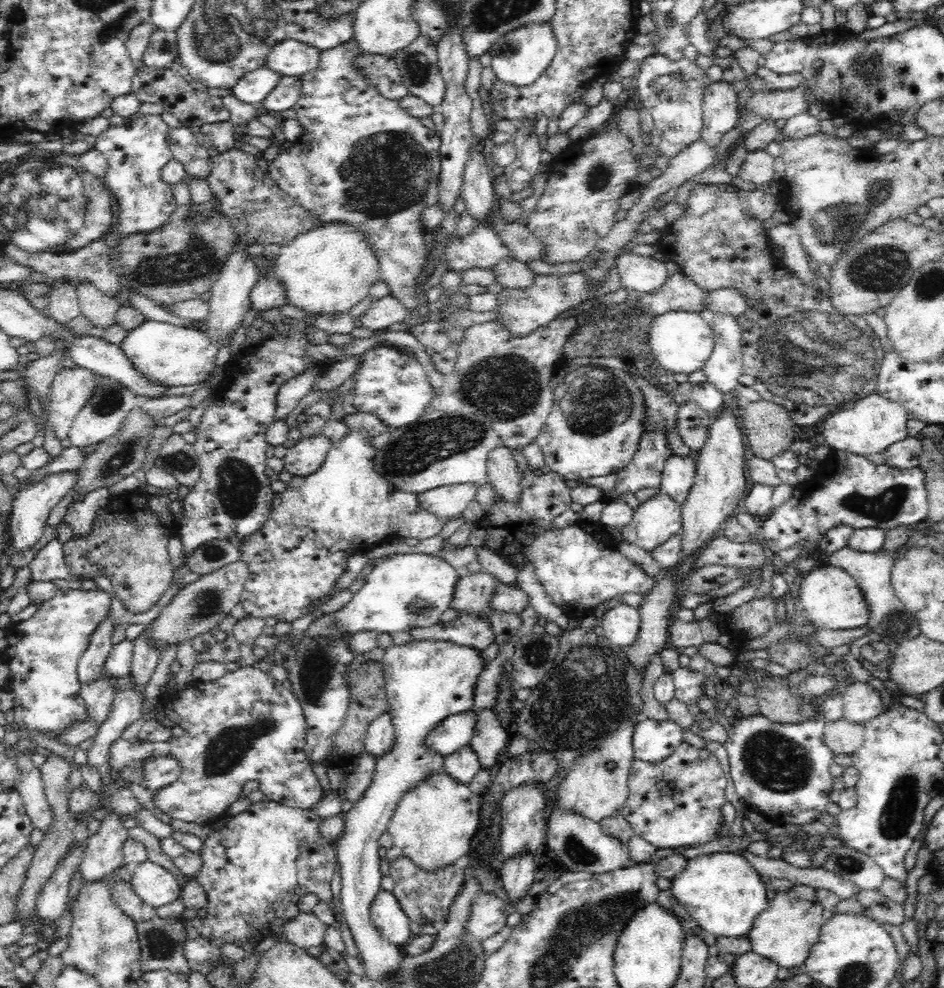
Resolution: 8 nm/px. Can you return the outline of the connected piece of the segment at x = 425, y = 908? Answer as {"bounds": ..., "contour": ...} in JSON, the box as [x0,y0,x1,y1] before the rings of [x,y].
{"bounds":[388,855,466,925],"contour":[[[404,855],[389,863],[388,875],[395,881],[392,894],[398,899],[398,904],[404,909],[410,922],[421,925],[424,922],[431,922],[431,924],[440,925],[442,918],[448,913],[450,904],[454,902],[460,888],[464,886],[464,880],[466,880],[464,870],[458,866],[448,865],[430,872],[418,867]]]}

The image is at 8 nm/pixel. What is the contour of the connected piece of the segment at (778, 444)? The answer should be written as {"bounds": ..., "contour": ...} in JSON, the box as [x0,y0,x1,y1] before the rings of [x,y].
{"bounds":[737,398,795,460],"contour":[[[762,398],[756,402],[743,402],[737,413],[744,419],[748,446],[758,457],[771,460],[794,441],[792,426],[795,422],[782,405]]]}

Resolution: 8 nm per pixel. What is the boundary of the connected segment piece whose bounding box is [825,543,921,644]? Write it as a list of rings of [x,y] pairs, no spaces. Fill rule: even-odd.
[[[905,543],[900,548],[892,550],[892,552],[878,550],[878,552],[868,553],[852,550],[846,545],[825,556],[826,564],[842,567],[855,578],[868,605],[869,619],[867,620],[867,625],[871,628],[871,631],[881,634],[881,636],[889,636],[898,644],[906,640],[912,640],[912,638],[916,638],[916,636],[921,634],[916,617],[906,610],[903,602],[895,595],[891,585],[891,570],[894,561],[899,557],[900,553],[905,553],[908,547],[910,545]]]

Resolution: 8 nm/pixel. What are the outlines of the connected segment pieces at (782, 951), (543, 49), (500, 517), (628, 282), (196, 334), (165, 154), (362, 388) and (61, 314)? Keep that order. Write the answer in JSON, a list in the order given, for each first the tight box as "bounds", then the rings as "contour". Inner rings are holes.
[{"bounds":[748,884,824,968],"contour":[[[793,884],[788,890],[777,892],[769,900],[766,910],[763,910],[748,931],[751,952],[775,962],[779,968],[798,968],[808,959],[810,950],[818,942],[822,925],[824,909],[818,897],[817,889],[805,884]]]},{"bounds":[490,22,557,88],"contour":[[[550,22],[546,24],[526,24],[498,38],[490,47],[491,67],[496,78],[504,84],[522,88],[534,84],[540,74],[550,66],[557,51],[557,40]]]},{"bounds":[483,465,655,612],"contour":[[[546,465],[525,471],[519,499],[508,503],[496,495],[489,515],[483,518],[487,530],[483,548],[517,570],[531,562],[547,597],[564,612],[596,608],[628,592],[644,594],[655,585],[655,576],[646,575],[639,564],[624,557],[618,551],[620,542],[610,538],[600,522],[584,520],[566,528],[553,526],[554,518],[570,509],[570,502],[573,502],[571,483]]]},{"bounds":[615,249,668,293],"contour":[[[630,249],[615,262],[621,277],[622,289],[653,293],[668,280],[666,264],[650,256],[633,254]]]},{"bounds":[119,320,218,386],"contour":[[[146,320],[134,328],[119,345],[124,356],[142,375],[162,386],[192,386],[204,382],[216,366],[218,345],[212,343],[206,332],[184,328],[166,322]]]},{"bounds":[94,112,178,238],"contour":[[[137,112],[135,115],[129,126],[108,126],[108,130],[96,138],[94,145],[108,161],[108,170],[102,179],[106,189],[118,201],[115,222],[121,238],[161,228],[178,206],[171,184],[166,184],[160,176],[162,167],[173,159],[167,141],[171,127],[164,123],[161,115],[137,116]]]},{"bounds":[353,344,434,428],"contour":[[[389,344],[368,350],[361,354],[362,362],[354,370],[355,394],[353,405],[363,413],[374,413],[385,425],[392,428],[408,426],[426,414],[434,390],[428,382],[426,372],[416,357],[404,354]]]},{"bounds":[48,283,81,324],"contour":[[[62,283],[53,287],[48,298],[48,310],[54,320],[66,324],[81,314],[76,288],[75,283]]]}]

